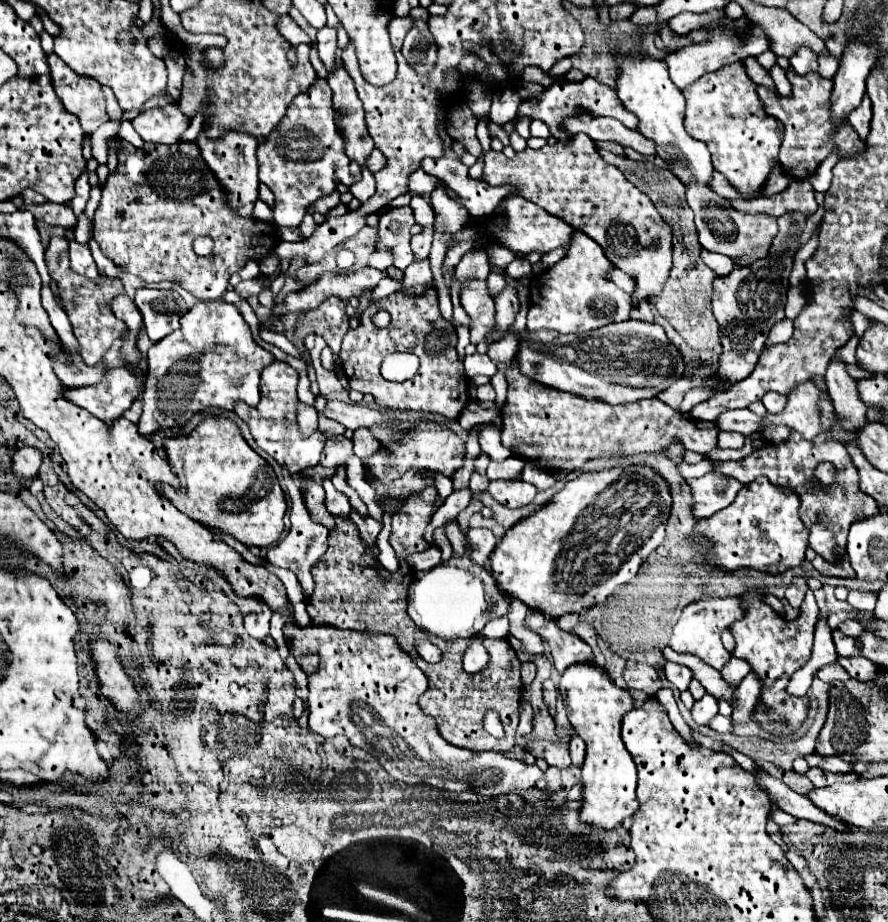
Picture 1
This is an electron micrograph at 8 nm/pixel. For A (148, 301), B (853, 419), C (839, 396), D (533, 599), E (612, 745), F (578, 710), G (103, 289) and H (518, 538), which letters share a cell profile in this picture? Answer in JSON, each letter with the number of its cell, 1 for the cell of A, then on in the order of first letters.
{"A":1,"B":2,"C":2,"D":3,"E":4,"F":4,"G":5,"H":3}

